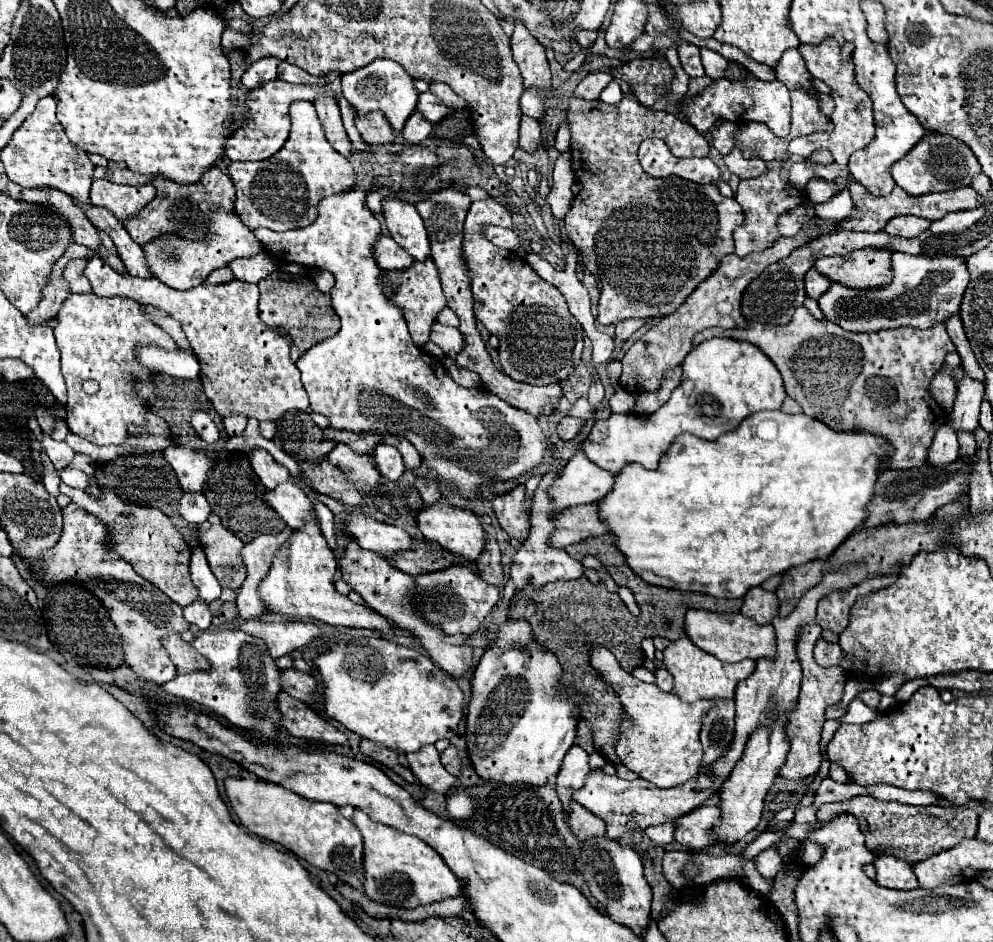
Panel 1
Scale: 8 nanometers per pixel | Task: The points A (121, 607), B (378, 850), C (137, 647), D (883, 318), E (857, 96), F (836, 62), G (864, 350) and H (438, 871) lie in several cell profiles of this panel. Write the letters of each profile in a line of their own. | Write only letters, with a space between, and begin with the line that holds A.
A C
B H
D
E F
G

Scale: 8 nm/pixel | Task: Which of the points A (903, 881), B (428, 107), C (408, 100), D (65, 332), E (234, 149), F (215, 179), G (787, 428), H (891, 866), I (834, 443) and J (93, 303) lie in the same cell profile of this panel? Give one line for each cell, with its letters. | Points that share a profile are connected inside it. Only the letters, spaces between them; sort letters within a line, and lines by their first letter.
A H
B
C
D J
E
F
G I

